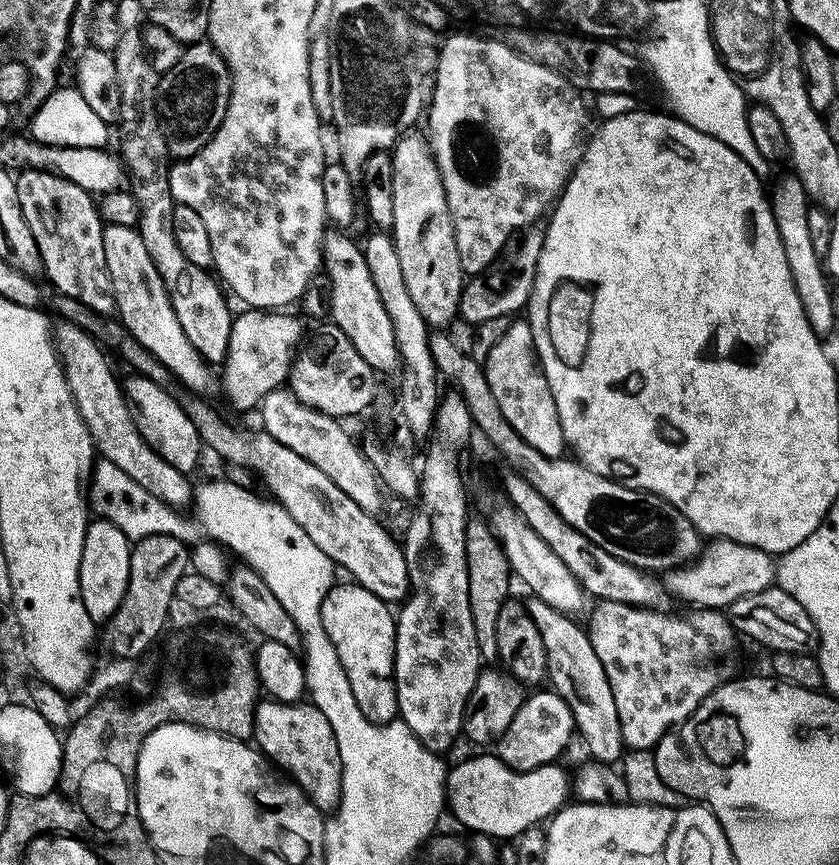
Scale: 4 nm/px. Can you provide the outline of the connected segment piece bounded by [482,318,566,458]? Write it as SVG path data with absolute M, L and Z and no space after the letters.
M513 319L509 323L506 334L502 334L502 338L498 338L496 345L489 350L482 367L486 382L490 382L490 394L494 394L494 402L498 402L498 410L502 410L506 422L510 422L510 426L525 443L538 450L538 454L563 457L566 445L562 422L558 418L558 406L554 406L554 394L540 366L532 327L527 319Z

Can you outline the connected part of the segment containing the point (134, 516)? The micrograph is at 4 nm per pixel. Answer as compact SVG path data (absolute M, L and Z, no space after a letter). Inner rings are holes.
M99 457L96 460L95 466L92 466L92 480L90 486L88 485L88 504L91 508L91 511L101 519L106 519L118 527L122 532L128 537L132 542L140 541L146 537L154 535L170 535L180 539L185 544L193 544L199 541L201 537L201 527L199 523L192 518L189 518L187 521L179 511L176 511L171 506L166 505L158 497L152 497L152 495L144 488L132 481L129 476L124 474L118 466L115 466L114 463L110 460Z

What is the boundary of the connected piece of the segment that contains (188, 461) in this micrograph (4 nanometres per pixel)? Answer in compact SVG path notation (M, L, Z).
M130 375L126 380L126 395L134 414L140 420L136 423L138 430L144 428L142 439L157 452L162 459L184 473L191 473L199 462L199 452L202 445L199 434L196 432L190 418L183 412L175 395L167 392L164 384L156 384L144 376Z

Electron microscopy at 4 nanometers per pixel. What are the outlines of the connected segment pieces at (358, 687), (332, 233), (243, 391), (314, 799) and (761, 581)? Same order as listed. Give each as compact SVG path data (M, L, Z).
M355 582L337 583L320 607L322 626L338 650L338 662L350 678L354 702L371 724L388 724L397 719L400 707L396 697L394 661L396 642L394 612L391 607Z
M328 230L325 231L322 241L322 272L327 276L328 284L332 288L330 294L331 323L340 328L342 334L346 334L346 338L350 338L350 342L354 342L354 350L358 350L358 354L362 354L362 358L366 358L368 365L377 374L392 371L395 373L401 361L395 344L394 326L391 325L390 315L387 314L382 299L378 296L378 289L374 286L370 267L367 266L367 260L364 257L364 248L359 243L356 245L348 235L349 233L344 230Z
M248 308L244 311L237 313L232 321L227 358L220 370L220 388L238 410L255 409L265 395L289 379L296 347L301 343L304 330L298 317L282 310Z
M310 702L267 703L256 704L255 747L277 769L291 777L314 807L320 809L321 813L331 813L340 802L342 764L338 758L338 742L334 742L334 730L330 730L326 714L322 714L322 710Z
M716 538L709 544L712 545L709 548L707 545L695 560L682 564L679 568L669 568L663 573L662 583L670 597L685 600L688 606L696 608L724 610L746 594L773 587L774 560L769 553L733 540Z

